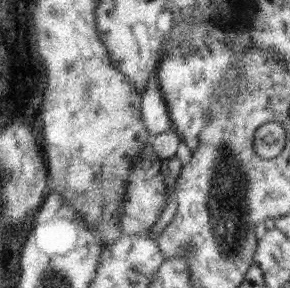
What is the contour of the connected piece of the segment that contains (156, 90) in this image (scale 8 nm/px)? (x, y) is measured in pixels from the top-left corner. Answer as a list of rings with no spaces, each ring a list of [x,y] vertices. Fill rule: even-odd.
[[[154,81],[147,84],[147,88],[140,91],[140,96],[142,97],[139,113],[141,122],[145,124],[145,128],[147,128],[147,132],[150,133],[151,137],[172,129],[169,126],[168,107],[158,82]]]

